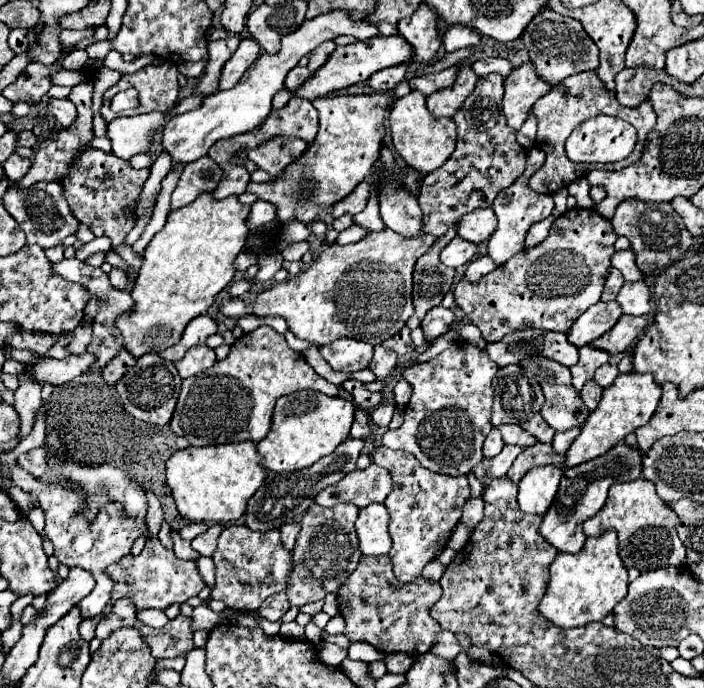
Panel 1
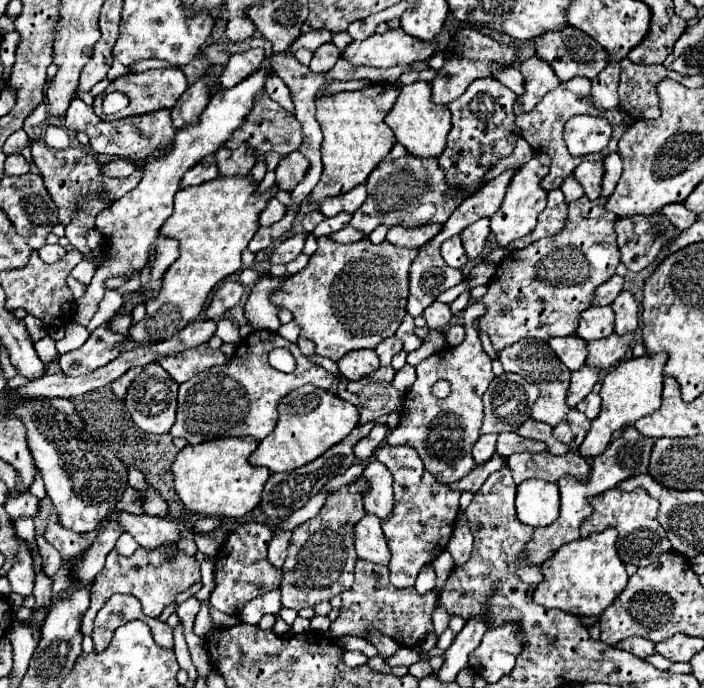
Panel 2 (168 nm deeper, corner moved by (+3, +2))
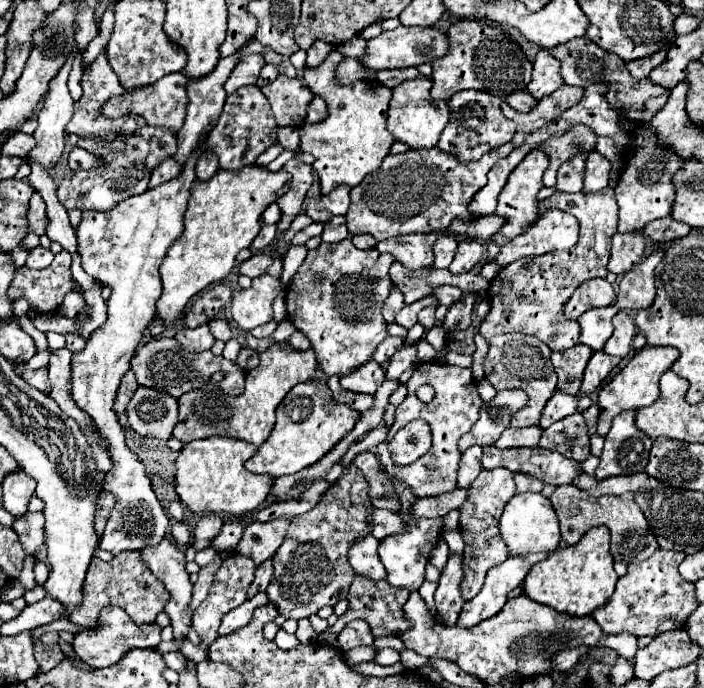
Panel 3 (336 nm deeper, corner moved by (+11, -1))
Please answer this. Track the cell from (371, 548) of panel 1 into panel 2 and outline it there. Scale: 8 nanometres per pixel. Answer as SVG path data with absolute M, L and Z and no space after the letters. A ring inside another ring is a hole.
M367 513L353 527L353 531L355 531L355 551L359 559L379 563L379 565L389 565L391 553L385 535L381 531L381 519Z

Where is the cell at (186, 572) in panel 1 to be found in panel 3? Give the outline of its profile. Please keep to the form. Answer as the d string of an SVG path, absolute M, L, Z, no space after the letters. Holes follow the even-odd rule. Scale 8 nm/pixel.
M121 552L109 562L103 562L99 558L91 560L85 582L83 582L83 602L79 608L75 608L69 614L69 620L79 626L93 628L97 624L99 612L105 606L119 606L137 624L149 624L149 622L155 622L159 612L163 612L167 600L169 600L169 592L165 590L161 580L157 580L157 576L153 576L153 572L145 568L145 560L141 560L141 554Z

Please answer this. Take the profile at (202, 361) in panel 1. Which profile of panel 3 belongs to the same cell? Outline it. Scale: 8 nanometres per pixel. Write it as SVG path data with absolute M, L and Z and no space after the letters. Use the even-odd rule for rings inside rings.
M159 338L159 340L151 340L143 346L139 346L131 360L131 368L135 372L139 386L161 390L173 398L179 398L185 392L201 388L203 384L207 384L211 380L211 376L217 370L223 370L227 374L227 382L219 384L219 388L223 392L227 392L231 396L241 396L241 392L245 390L245 372L235 362L229 362L223 356L215 356L211 350L187 352L187 350L179 348L173 338Z

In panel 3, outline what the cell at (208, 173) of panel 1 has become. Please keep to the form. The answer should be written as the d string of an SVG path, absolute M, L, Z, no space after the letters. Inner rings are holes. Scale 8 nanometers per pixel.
M205 150L205 156L201 156L201 160L197 160L197 180L209 180L215 172L219 170L219 160L213 152Z

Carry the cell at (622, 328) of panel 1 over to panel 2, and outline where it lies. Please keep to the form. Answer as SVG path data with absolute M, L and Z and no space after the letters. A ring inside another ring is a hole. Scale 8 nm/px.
M611 333L611 337L605 337L601 341L589 341L587 365L593 365L597 369L611 369L615 363L619 363L625 357L631 343L633 343L633 333L625 333L625 337Z

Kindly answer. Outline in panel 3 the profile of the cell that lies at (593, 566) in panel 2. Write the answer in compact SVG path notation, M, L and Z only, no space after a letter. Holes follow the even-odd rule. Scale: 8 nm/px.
M597 526L591 528L577 544L563 546L531 566L523 582L523 590L525 596L537 604L545 604L571 616L589 616L611 598L617 578L609 552L609 530L605 526Z

